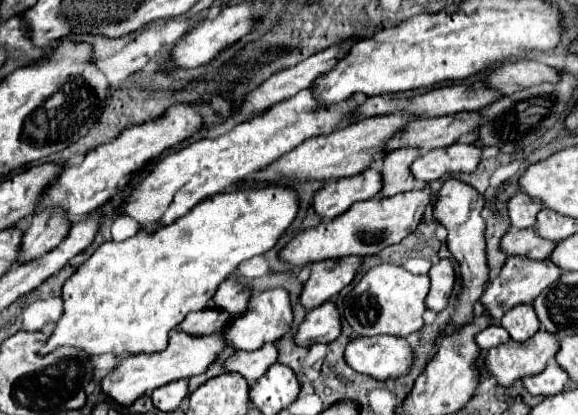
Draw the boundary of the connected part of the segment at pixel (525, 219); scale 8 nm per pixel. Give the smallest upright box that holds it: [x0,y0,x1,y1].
[508,193,542,229]

